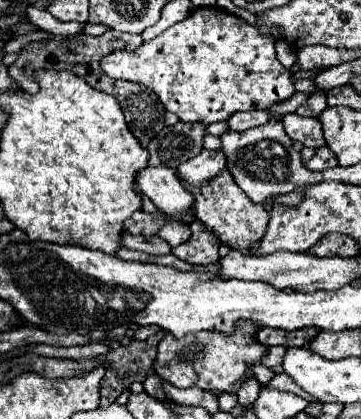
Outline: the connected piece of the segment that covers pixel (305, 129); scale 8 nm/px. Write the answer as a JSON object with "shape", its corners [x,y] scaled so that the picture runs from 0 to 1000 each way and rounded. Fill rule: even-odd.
{"shape":[[[789,272],[784,282],[789,315],[806,334],[828,334],[839,348],[884,358],[889,348],[906,348],[889,291],[878,282],[839,282],[828,272]]]}

